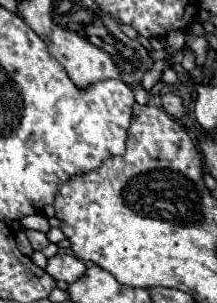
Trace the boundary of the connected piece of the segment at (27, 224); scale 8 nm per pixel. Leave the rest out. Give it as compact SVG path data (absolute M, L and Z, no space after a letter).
M31 214L31 216L25 216L21 220L21 226L27 228L27 230L41 230L41 232L49 232L49 222L43 214Z

